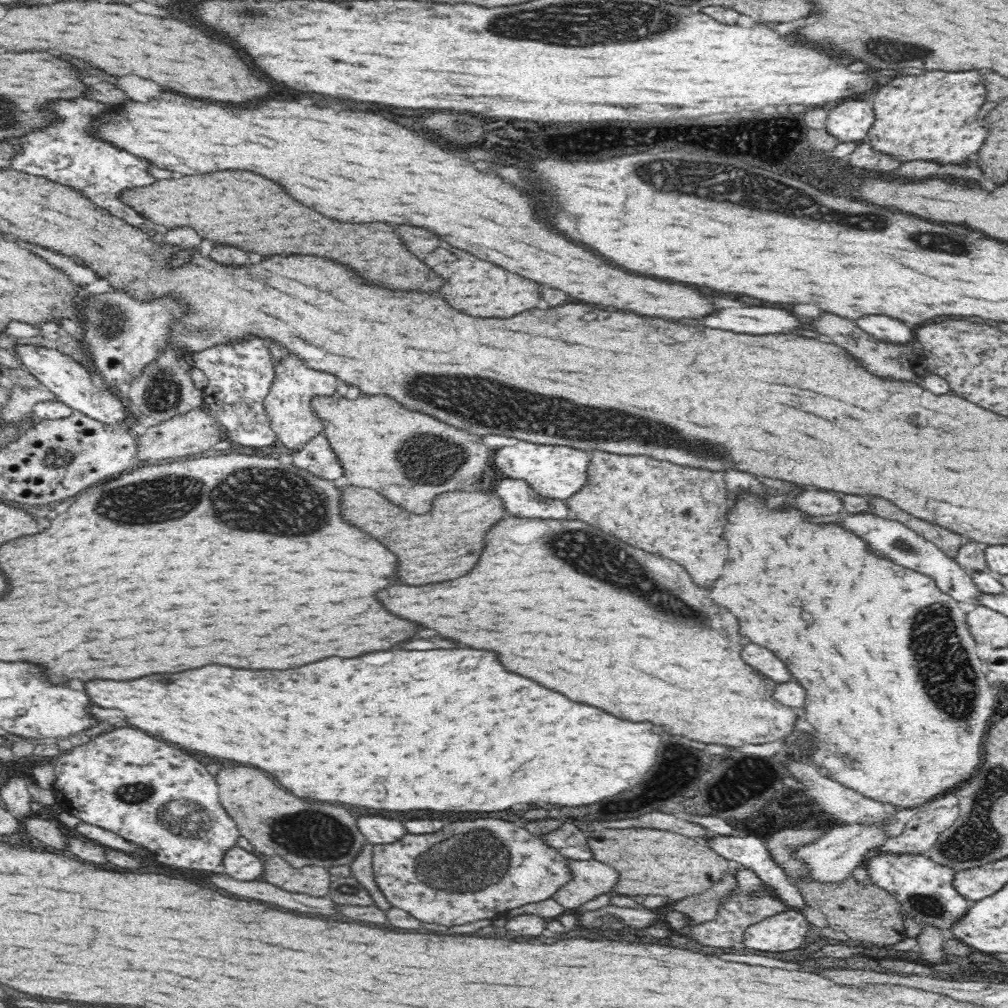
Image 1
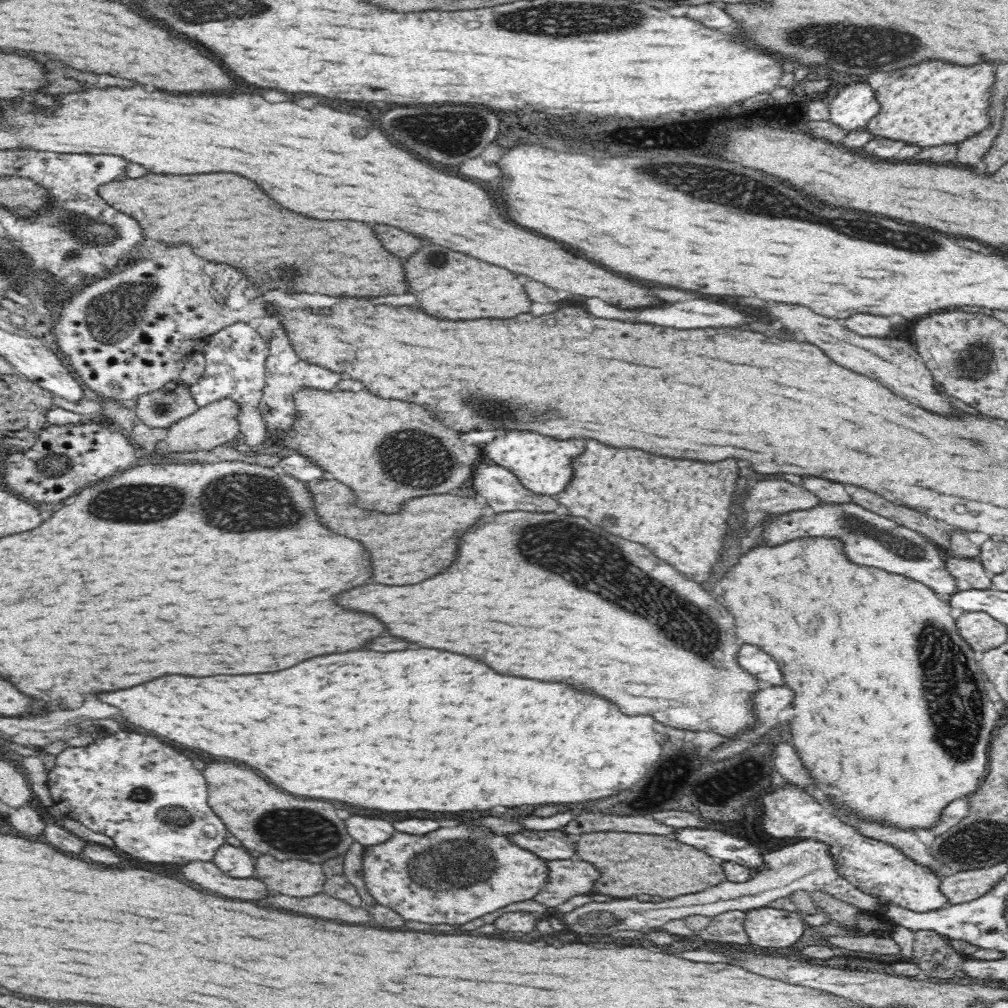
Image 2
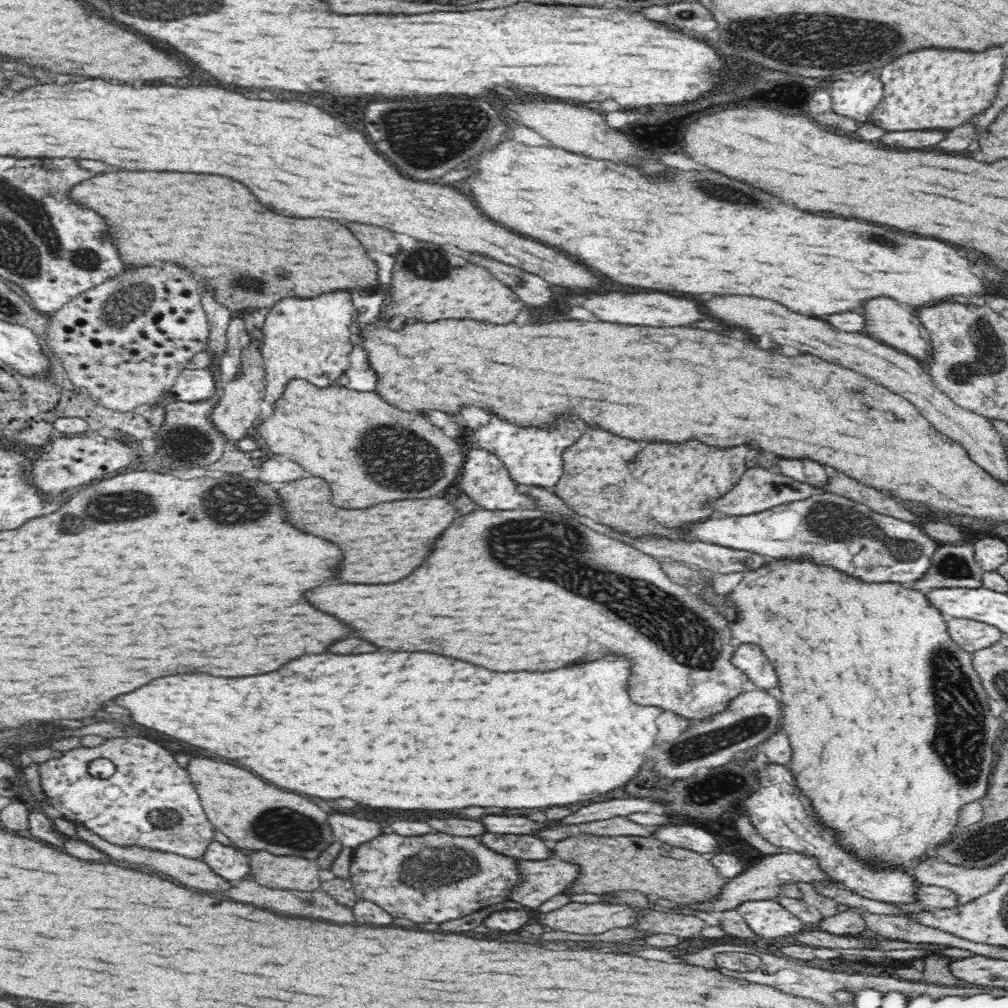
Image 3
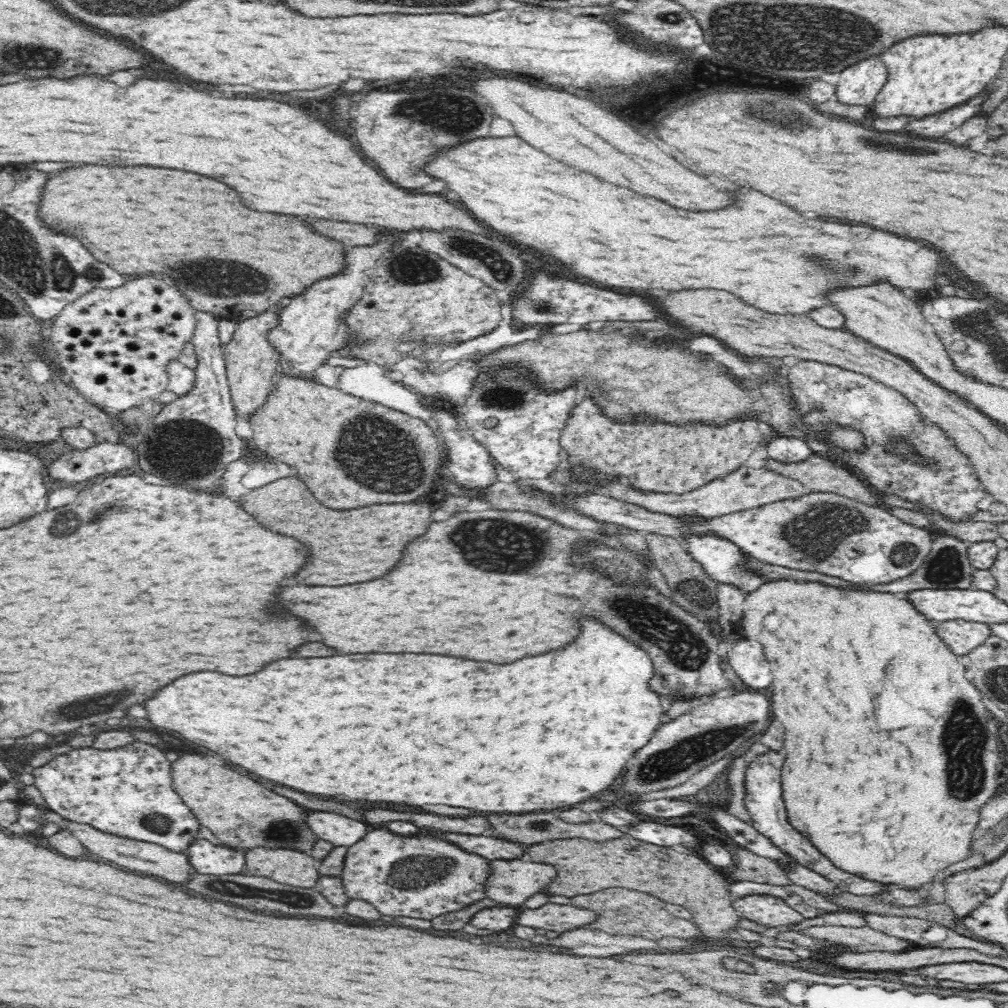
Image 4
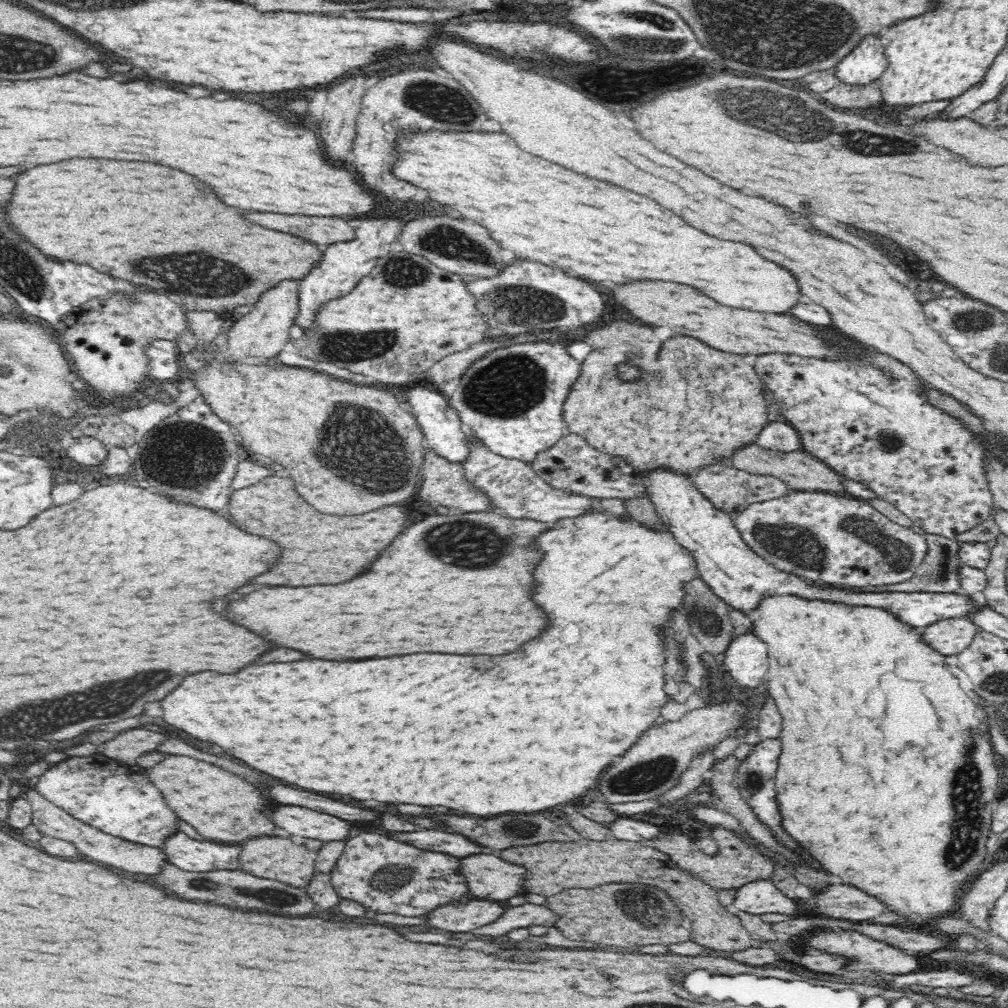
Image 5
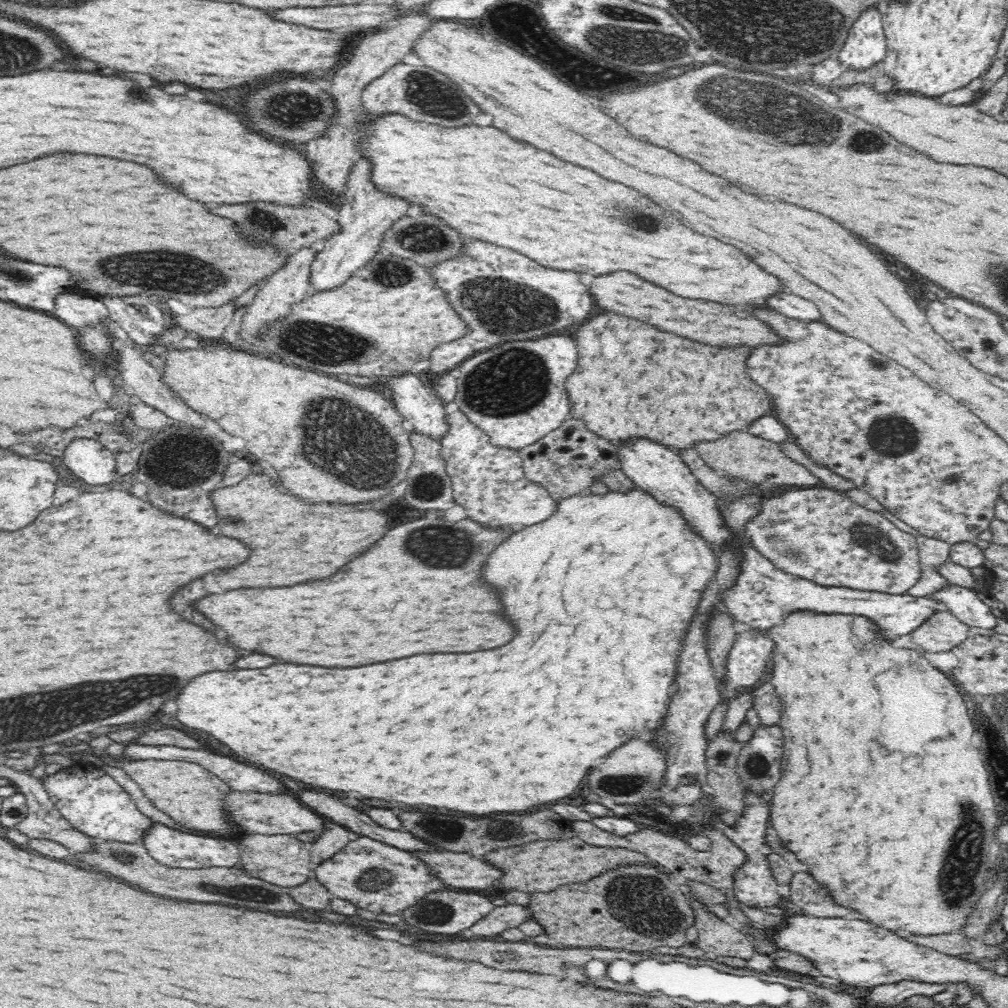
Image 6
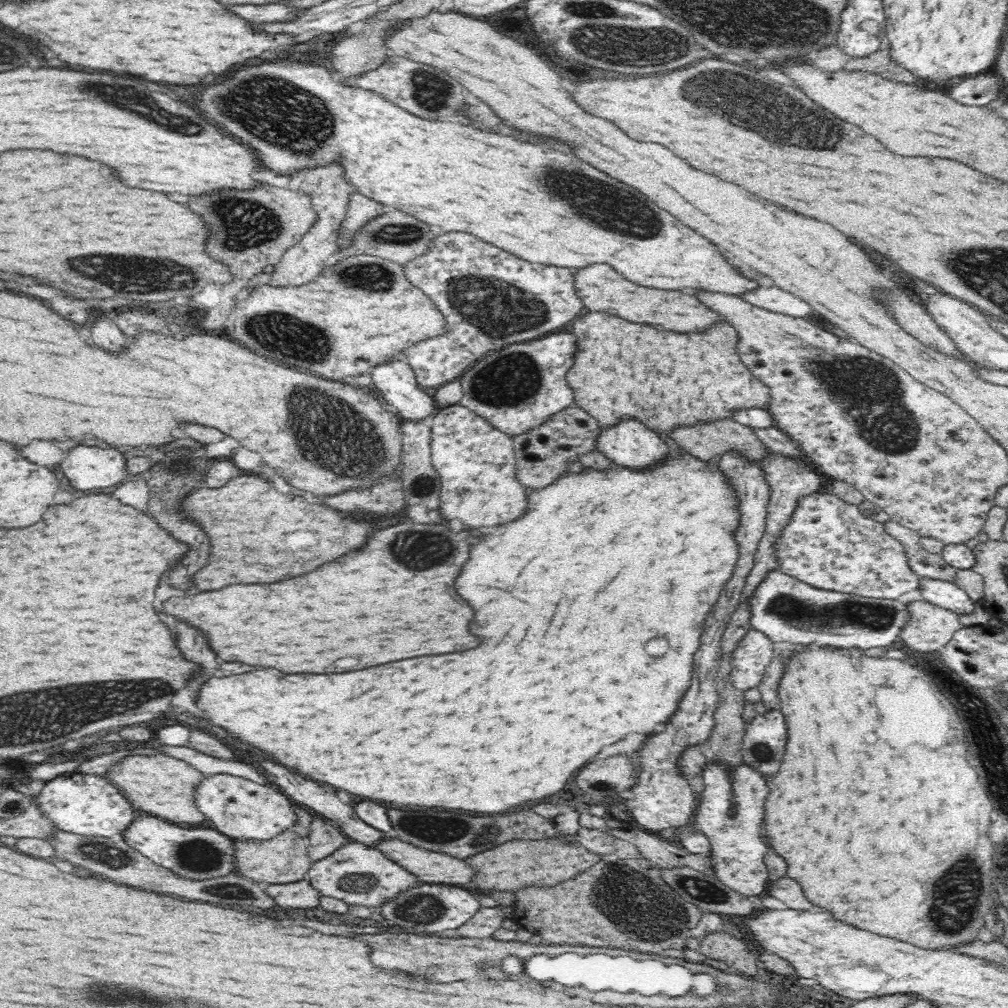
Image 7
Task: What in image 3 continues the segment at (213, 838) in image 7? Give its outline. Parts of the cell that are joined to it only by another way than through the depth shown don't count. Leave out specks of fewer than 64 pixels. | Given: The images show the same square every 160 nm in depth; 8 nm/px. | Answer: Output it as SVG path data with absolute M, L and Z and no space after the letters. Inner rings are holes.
M212 842L206 848L204 862L214 870L214 874L218 874L226 880L238 880L250 872L248 858L240 850L222 846L220 842Z

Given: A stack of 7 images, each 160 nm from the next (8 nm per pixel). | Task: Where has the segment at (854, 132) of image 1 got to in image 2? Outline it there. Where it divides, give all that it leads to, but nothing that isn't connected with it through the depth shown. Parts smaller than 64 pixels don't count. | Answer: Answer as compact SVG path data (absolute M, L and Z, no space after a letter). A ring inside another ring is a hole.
M867 81L852 82L830 100L829 120L844 130L862 129L878 114L880 107L875 91Z

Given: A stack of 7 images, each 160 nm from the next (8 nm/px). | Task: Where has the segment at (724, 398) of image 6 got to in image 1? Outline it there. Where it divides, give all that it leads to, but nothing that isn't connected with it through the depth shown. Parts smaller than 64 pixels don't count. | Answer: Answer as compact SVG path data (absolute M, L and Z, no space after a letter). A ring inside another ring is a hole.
M600 450L590 455L590 462L586 466L586 485L564 500L571 517L596 526L630 546L678 562L698 586L712 586L714 580L720 576L726 560L726 544L722 544L720 536L724 534L728 514L724 472L676 466L670 462L658 462L648 456L628 458L622 454L606 454Z

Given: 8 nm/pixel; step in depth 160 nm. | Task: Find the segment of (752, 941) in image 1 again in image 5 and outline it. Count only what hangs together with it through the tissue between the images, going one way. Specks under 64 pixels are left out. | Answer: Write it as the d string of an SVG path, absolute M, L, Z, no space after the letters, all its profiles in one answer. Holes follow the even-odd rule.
M758 878L738 887L733 903L742 912L755 915L778 913L799 916L795 902L786 897L770 878Z

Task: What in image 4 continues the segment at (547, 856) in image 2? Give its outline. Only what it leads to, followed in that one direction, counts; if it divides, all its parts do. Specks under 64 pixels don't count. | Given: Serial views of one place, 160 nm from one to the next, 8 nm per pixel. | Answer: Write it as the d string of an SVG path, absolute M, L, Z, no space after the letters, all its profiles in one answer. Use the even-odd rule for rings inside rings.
M446 832L440 838L456 844L456 846L462 846L462 850L466 850L466 852L480 854L482 858L488 858L488 860L524 859L522 856L524 846L518 843L488 838L488 836L470 836L470 834L452 834L452 832Z

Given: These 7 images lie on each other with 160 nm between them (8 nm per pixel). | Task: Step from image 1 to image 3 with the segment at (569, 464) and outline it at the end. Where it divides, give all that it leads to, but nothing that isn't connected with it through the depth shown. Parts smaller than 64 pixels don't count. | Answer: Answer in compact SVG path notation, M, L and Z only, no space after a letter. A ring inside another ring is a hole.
M492 414L487 425L472 430L466 438L472 445L495 454L504 463L510 478L518 486L534 485L550 488L561 480L564 474L562 452L578 442L582 426L584 426L582 420L578 418L572 420L568 414L558 418L558 422L552 428L534 427L532 424L518 426L504 419L494 418Z

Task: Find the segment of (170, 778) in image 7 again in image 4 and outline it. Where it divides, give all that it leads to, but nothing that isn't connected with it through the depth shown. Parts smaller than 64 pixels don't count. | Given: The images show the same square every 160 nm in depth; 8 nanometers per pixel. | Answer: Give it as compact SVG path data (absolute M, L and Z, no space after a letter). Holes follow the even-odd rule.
M186 754L172 762L172 782L174 790L186 806L190 806L192 814L206 826L216 838L220 838L226 846L232 848L292 848L310 853L316 836L304 822L304 808L296 806L284 796L278 796L258 782L210 764L202 756ZM264 830L272 830L272 834L264 834Z

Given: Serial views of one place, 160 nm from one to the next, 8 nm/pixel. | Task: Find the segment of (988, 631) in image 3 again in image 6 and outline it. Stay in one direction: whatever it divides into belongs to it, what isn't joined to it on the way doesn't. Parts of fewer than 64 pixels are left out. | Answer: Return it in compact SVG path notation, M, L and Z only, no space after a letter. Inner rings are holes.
M942 608L914 629L910 633L910 640L918 644L921 651L944 652L966 640L969 628L950 611Z

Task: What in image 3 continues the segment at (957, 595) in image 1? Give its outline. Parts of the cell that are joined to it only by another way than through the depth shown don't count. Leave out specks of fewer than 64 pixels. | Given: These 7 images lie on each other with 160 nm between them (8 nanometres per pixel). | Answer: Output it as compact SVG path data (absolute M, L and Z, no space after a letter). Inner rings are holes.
M820 490L804 500L786 502L762 512L718 519L708 517L674 529L678 529L678 535L688 535L694 540L756 552L776 560L810 558L818 566L834 566L864 582L903 585L916 582L926 574L940 545L919 525L874 512L865 504Z

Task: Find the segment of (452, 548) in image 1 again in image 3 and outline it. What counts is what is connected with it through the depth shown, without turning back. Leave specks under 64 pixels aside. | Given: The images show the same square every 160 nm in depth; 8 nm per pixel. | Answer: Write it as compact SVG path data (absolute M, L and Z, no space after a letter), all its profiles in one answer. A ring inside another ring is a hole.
M304 476L288 482L280 488L280 496L290 524L342 548L344 560L336 580L348 584L386 584L408 576L426 560L434 540L456 518L454 505L446 502L442 495L424 500L396 500L366 510L342 510L328 504L330 486L315 476Z

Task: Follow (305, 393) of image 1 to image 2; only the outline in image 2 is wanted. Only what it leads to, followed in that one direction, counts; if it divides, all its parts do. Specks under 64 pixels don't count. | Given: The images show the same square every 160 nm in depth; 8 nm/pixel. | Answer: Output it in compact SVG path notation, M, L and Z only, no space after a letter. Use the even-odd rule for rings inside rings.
M280 320L279 325L272 329L268 343L269 354L265 362L267 377L258 409L260 409L268 429L277 429L283 433L293 428L295 420L293 394L297 390L303 387L310 387L318 390L332 391L337 389L338 382L345 375L340 372L332 372L319 364L312 364L302 360L293 349L293 344Z

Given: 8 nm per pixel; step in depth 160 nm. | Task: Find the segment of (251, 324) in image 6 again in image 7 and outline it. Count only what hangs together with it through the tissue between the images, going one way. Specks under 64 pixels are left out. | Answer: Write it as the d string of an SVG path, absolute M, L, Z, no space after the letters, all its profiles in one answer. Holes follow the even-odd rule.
M326 166L314 170L302 170L304 180L300 188L310 197L312 208L318 215L318 220L304 232L300 242L291 246L275 265L270 283L274 286L300 286L314 280L326 266L326 260L338 250L338 236L341 224L345 221L347 208L350 202L350 192L354 187L344 179L342 166Z

